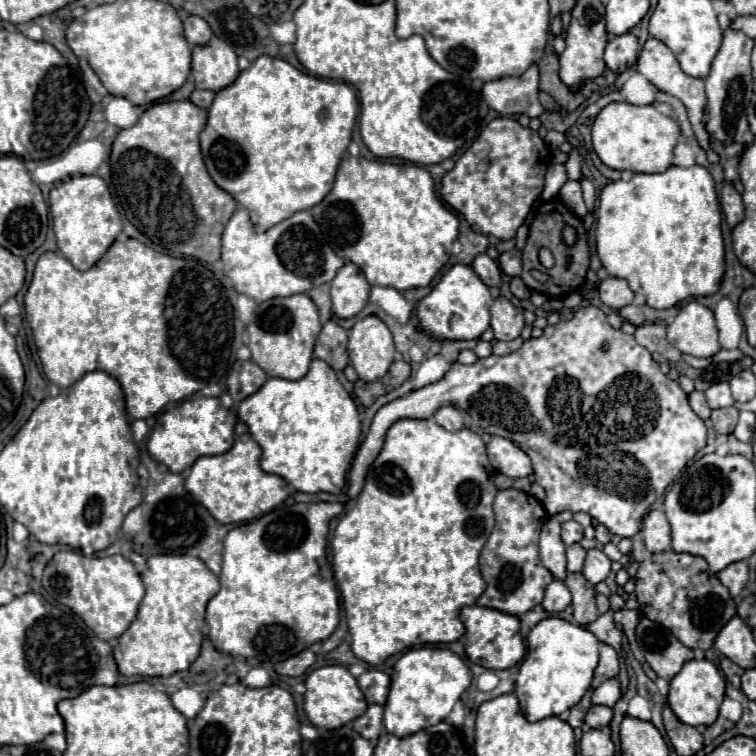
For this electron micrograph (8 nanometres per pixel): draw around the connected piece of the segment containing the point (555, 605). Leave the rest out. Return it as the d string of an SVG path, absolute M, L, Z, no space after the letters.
M559 579L551 581L551 585L549 585L547 591L545 591L545 599L543 599L541 605L543 605L543 609L545 609L547 613L559 613L559 611L563 611L567 605L571 605L571 593L569 593L569 589L565 587L565 583L559 581Z

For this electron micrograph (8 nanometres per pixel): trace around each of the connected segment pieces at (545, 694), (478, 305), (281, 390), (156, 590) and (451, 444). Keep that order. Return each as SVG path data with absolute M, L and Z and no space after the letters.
M559 617L539 621L527 637L529 653L519 667L515 695L527 721L541 721L559 715L581 701L591 687L593 671L599 663L599 641L581 625L573 625Z
M453 265L441 281L425 295L417 305L417 329L427 333L435 341L469 341L479 339L485 329L489 329L489 307L491 307L489 287L475 275L469 265Z
M313 359L309 373L299 381L269 379L257 393L237 407L239 419L261 445L261 469L291 483L303 493L341 493L361 437L357 405L339 383L335 371Z
M153 555L147 561L147 569L141 573L141 579L145 585L145 597L137 619L119 637L119 645L115 647L119 673L169 677L177 671L189 669L199 657L205 629L205 607L219 591L219 579L201 559L191 555Z
M399 419L397 423L391 425L391 429L387 431L387 437L385 437L385 445L383 445L379 457L373 461L373 465L367 473L365 485L355 499L355 507L349 509L339 519L330 539L333 573L335 581L339 585L339 591L343 595L343 605L345 605L347 625L349 625L351 651L355 653L357 659L361 659L369 665L379 665L387 657L401 653L405 649L421 647L421 645L453 643L459 637L463 637L465 627L459 621L459 611L465 605L473 605L487 587L483 577L481 577L481 571L479 571L479 553L481 553L481 549L483 549L483 545L485 545L485 541L491 535L491 529L495 525L491 505L493 505L493 499L497 495L497 487L493 485L493 477L495 477L495 469L489 465L489 459L485 453L485 443L477 433L473 433L469 429L461 429L457 433L451 433L451 431L445 431L441 425L437 425L435 419Z

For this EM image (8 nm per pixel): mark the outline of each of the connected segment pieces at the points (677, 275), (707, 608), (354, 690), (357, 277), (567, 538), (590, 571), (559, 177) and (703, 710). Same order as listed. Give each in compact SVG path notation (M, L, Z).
M701 165L669 167L663 173L643 173L633 175L631 181L609 183L599 197L595 245L607 273L625 279L653 309L669 309L689 297L717 293L725 275L725 251L721 237L721 205L711 173Z
M673 549L651 553L639 563L635 577L639 613L669 629L689 649L707 651L723 625L737 615L737 607L729 595L729 589L721 585L717 575L709 573L707 561L703 557L675 553Z
M329 665L329 667L319 667L319 669L311 671L305 679L305 687L307 687L305 713L315 727L339 729L345 723L353 721L355 717L361 717L367 709L367 701L363 699L357 679L343 665Z
M345 263L335 279L331 281L331 299L333 299L333 313L341 319L355 317L369 299L371 285L363 277L361 269L353 263Z
M573 519L565 521L561 525L561 539L563 539L565 545L573 545L573 543L581 541L583 539L583 527L577 521L573 521Z
M589 549L587 551L587 559L585 559L585 567L583 567L583 577L589 583L597 585L599 581L605 581L609 571L611 571L609 557L599 549Z
M551 163L548 166L544 188L541 197L544 201L551 200L557 196L562 185L568 180L567 173L563 164Z
M691 659L671 679L667 701L669 701L669 707L673 709L673 713L685 725L699 727L699 725L711 725L711 723L715 723L723 697L725 697L725 681L723 681L719 669L715 667L715 663L707 661L707 659L701 659L701 661Z

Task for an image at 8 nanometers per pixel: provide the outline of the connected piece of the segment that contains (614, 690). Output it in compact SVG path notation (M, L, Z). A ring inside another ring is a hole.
M611 679L611 681L605 681L601 687L597 687L593 691L593 703L595 705L607 705L607 707L613 707L621 697L621 687L619 687L619 681L617 679Z

